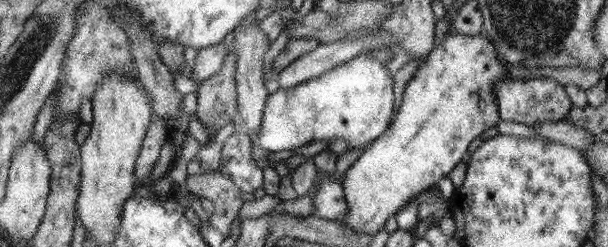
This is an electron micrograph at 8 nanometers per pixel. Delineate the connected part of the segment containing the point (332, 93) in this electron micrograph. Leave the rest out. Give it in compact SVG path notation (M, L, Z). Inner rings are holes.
M367 54L356 55L348 62L340 63L295 87L291 86L287 89L280 87L268 96L261 127L258 134L253 137L252 144L270 152L295 150L302 145L321 139L333 139L333 137L343 137L350 149L361 148L384 134L395 111L393 78L387 72L384 63Z

